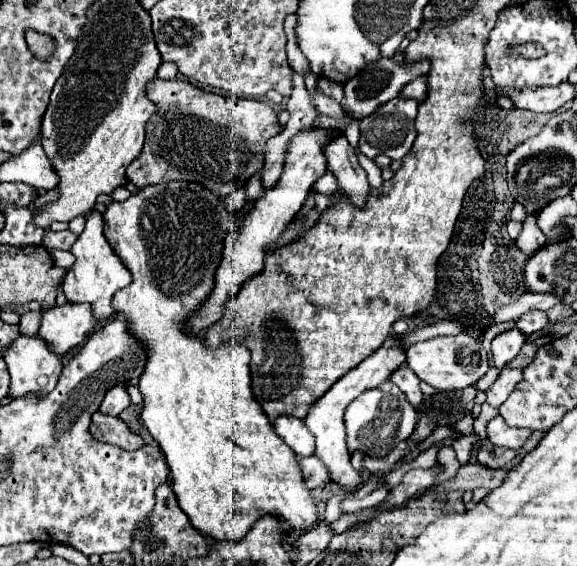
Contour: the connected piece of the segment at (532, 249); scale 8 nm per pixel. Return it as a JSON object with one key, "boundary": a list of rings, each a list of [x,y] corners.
{"boundary":[[[523,222],[523,230],[519,234],[519,238],[515,240],[515,244],[527,254],[535,254],[539,248],[543,248],[547,244],[547,238],[545,234],[537,228],[535,222]]]}

